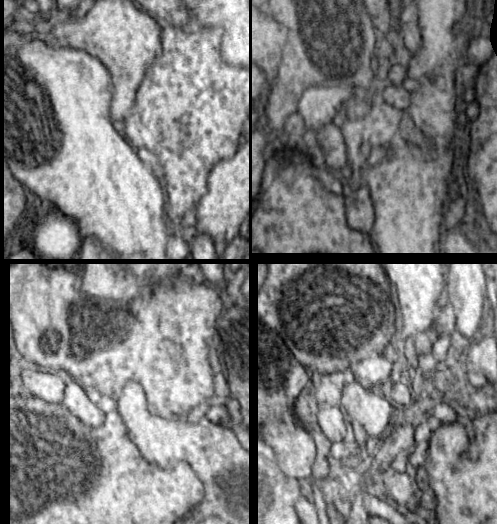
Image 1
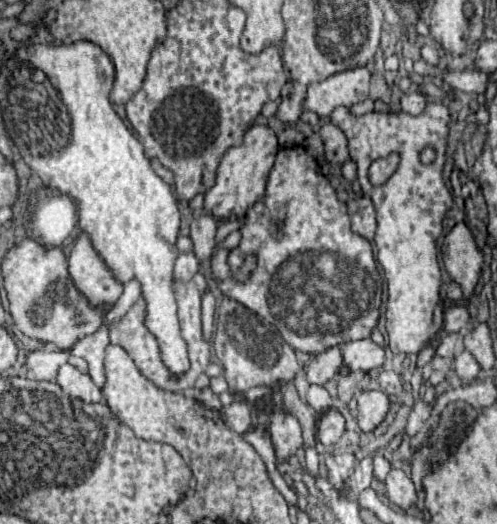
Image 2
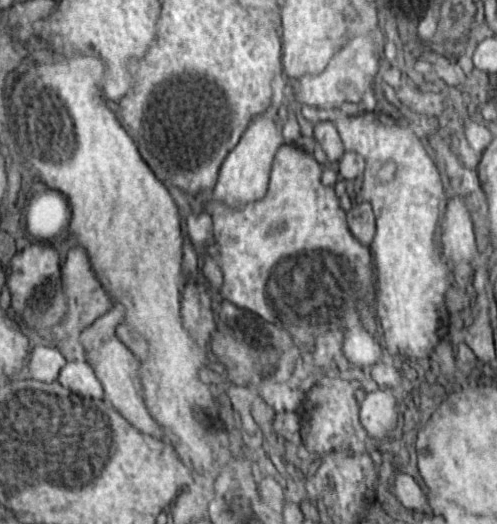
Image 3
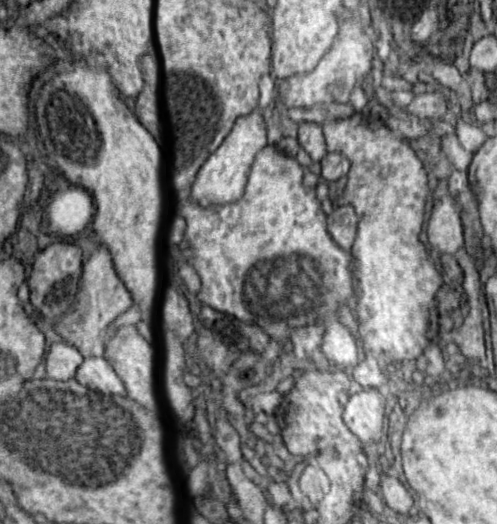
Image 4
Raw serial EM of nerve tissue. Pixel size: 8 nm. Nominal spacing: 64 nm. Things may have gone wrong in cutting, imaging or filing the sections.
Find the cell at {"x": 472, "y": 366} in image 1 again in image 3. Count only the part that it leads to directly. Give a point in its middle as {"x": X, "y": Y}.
{"x": 480, "y": 337}

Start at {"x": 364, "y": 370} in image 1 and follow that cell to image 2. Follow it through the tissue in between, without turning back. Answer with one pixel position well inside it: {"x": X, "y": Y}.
{"x": 363, "y": 355}

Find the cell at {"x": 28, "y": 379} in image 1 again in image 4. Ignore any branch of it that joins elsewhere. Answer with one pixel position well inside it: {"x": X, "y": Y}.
{"x": 64, "y": 360}

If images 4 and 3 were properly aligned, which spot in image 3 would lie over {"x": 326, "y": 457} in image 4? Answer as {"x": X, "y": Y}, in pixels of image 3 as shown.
{"x": 341, "y": 455}

